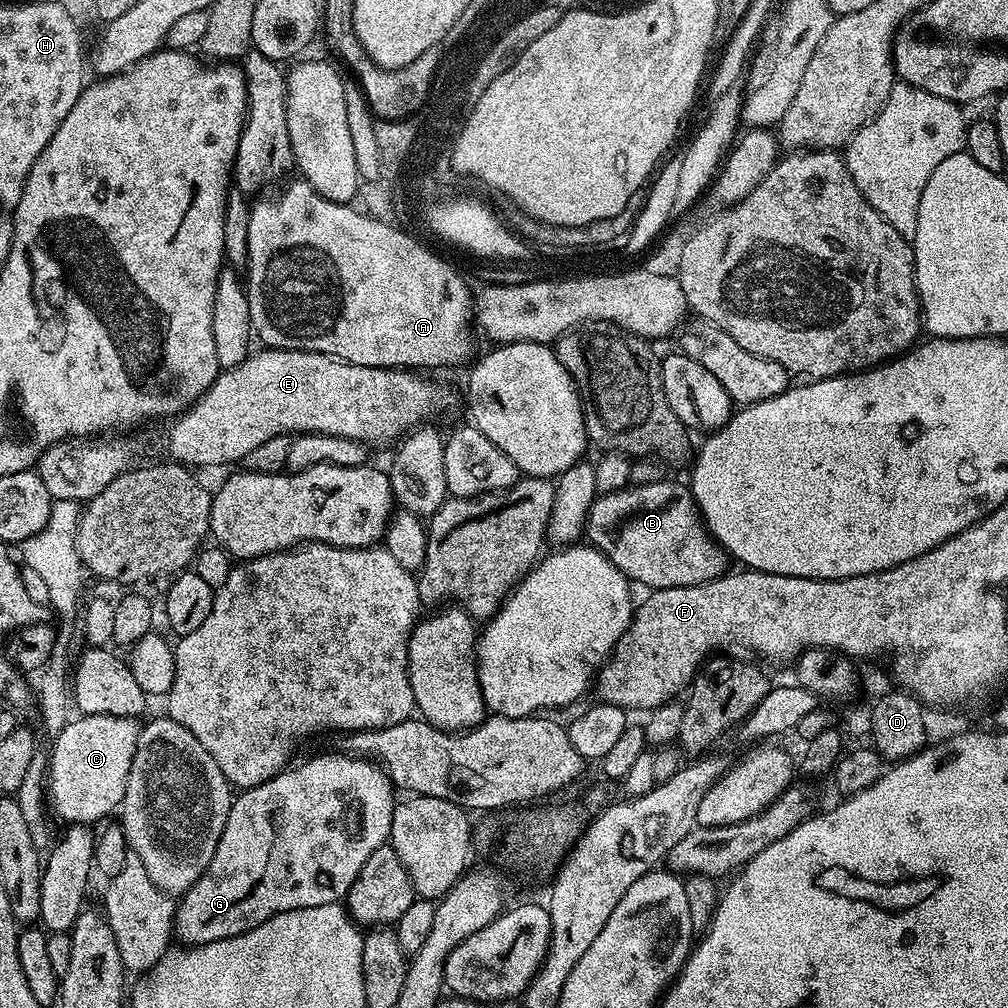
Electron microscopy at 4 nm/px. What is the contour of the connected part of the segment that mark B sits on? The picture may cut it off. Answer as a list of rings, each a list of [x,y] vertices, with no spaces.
[[[665,478],[649,485],[629,486],[621,492],[605,492],[597,495],[588,512],[586,540],[597,548],[629,581],[645,584],[645,589],[673,588],[674,586],[698,586],[723,576],[729,571],[730,557],[708,532],[700,508],[692,497],[687,483]]]

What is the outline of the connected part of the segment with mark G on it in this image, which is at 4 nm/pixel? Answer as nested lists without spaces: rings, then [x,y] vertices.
[[[351,754],[339,755],[312,756],[297,768],[289,766],[274,778],[243,789],[233,799],[210,866],[176,904],[174,936],[181,945],[234,938],[283,912],[335,904],[347,897],[354,878],[366,866],[366,858],[378,846],[389,843],[398,796],[379,764]]]

